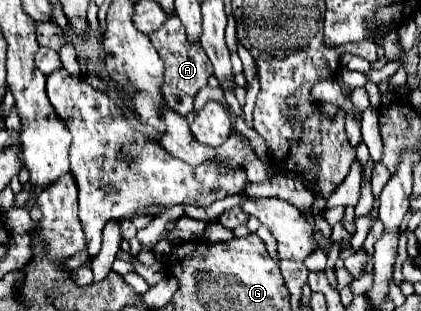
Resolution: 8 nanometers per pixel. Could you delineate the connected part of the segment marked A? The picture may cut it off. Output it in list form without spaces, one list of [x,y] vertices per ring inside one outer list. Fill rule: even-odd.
[[[170,16],[166,20],[166,24],[162,24],[162,28],[158,28],[154,34],[152,34],[152,44],[156,48],[156,52],[160,54],[160,58],[164,60],[164,98],[166,98],[166,104],[186,116],[188,112],[194,110],[194,98],[196,94],[208,84],[208,78],[212,76],[212,68],[210,68],[210,60],[206,56],[206,52],[202,52],[202,46],[192,46],[188,40],[186,40],[186,32],[182,28],[182,22],[178,20],[178,16]]]

